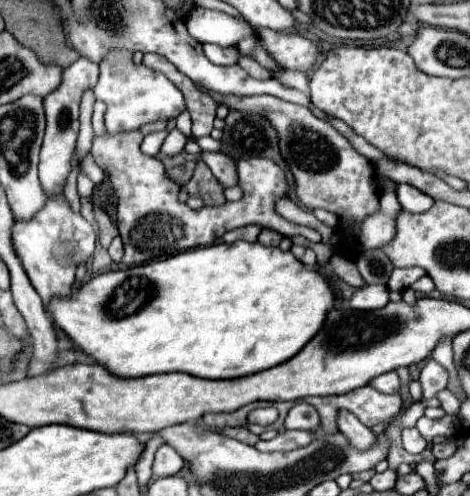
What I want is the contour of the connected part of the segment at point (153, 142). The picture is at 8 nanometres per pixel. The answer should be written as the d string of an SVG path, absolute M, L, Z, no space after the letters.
M162 130L162 132L154 132L154 134L148 134L148 136L142 140L142 152L148 154L148 156L156 156L156 154L160 152L160 146L162 146L166 134L168 134L166 130Z

